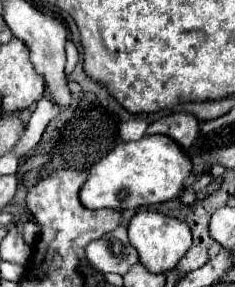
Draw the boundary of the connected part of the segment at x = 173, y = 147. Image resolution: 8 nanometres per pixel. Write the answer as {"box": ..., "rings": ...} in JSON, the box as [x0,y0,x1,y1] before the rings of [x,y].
{"box":[81,135,193,209],"rings":[[[145,135],[139,141],[129,141],[129,143],[119,143],[107,157],[103,157],[95,167],[89,171],[89,179],[81,187],[81,203],[87,209],[139,209],[147,205],[157,205],[171,201],[181,195],[185,189],[187,179],[191,177],[193,163],[191,159],[183,153],[183,149],[167,135]]]}

